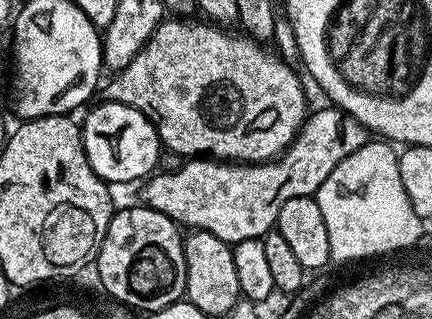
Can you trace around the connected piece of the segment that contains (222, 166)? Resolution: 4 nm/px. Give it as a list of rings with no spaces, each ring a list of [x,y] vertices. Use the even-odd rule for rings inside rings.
[[[336,106],[324,107],[306,115],[305,123],[297,131],[297,137],[277,159],[267,160],[264,164],[239,164],[212,158],[189,158],[182,163],[185,164],[182,168],[177,168],[174,172],[158,171],[150,175],[143,184],[144,203],[167,214],[186,229],[215,234],[215,238],[226,240],[231,246],[244,240],[264,237],[276,225],[279,210],[283,210],[283,202],[287,202],[287,198],[316,194],[319,186],[327,182],[327,174],[331,174],[331,170],[335,170],[335,166],[339,166],[339,162],[343,162],[347,154],[359,150],[371,139],[371,133],[354,116],[348,116]]]

